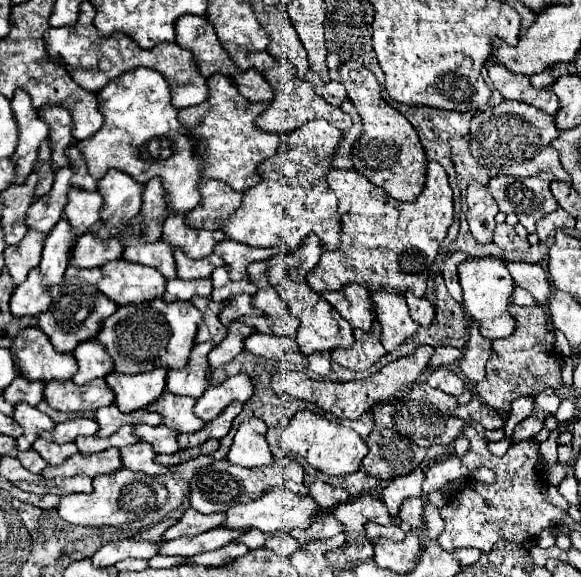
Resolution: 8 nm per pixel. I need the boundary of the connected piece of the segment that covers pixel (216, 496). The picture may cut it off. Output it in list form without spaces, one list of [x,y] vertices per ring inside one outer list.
[[[282,457],[274,459],[268,467],[256,467],[256,469],[244,469],[238,465],[232,465],[228,459],[216,461],[212,465],[200,467],[196,475],[190,479],[190,507],[198,513],[218,513],[228,511],[228,507],[234,507],[236,503],[248,503],[252,499],[258,499],[268,487],[286,487],[292,493],[306,495],[304,487],[304,469],[298,461]]]

